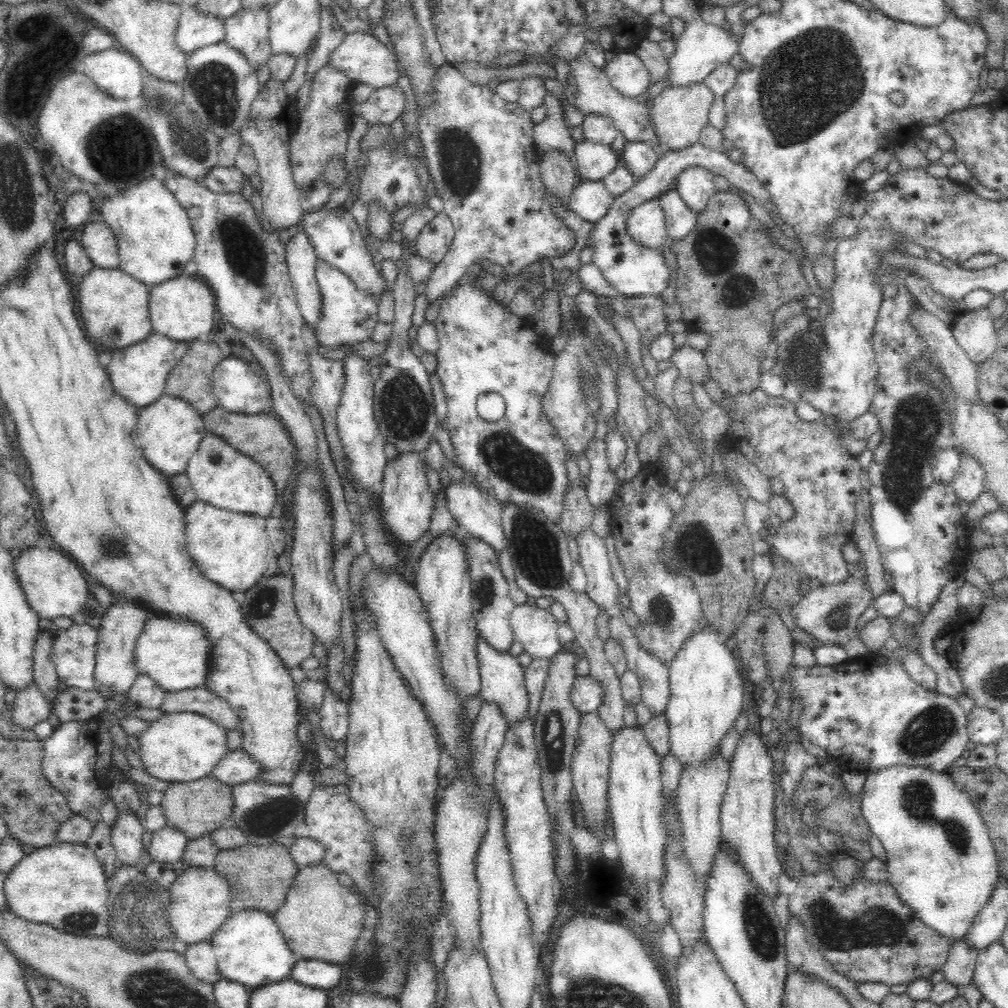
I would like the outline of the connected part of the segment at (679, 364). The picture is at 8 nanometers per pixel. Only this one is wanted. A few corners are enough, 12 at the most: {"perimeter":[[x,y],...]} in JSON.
{"perimeter":[[674,348],[669,365],[679,376],[703,384],[710,371],[702,351]]}

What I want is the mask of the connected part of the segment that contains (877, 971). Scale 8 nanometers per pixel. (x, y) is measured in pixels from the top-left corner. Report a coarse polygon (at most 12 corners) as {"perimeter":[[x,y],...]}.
{"perimeter":[[804,874],[789,896],[850,980],[929,978],[953,939],[886,880]]}

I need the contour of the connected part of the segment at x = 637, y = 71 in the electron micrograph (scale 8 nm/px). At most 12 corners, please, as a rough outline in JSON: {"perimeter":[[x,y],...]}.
{"perimeter":[[615,50],[605,76],[618,93],[640,99],[648,69],[632,50]]}

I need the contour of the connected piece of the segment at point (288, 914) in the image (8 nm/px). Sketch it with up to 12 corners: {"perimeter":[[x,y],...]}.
{"perimeter":[[323,862],[274,914],[297,960],[344,964],[365,906]]}

